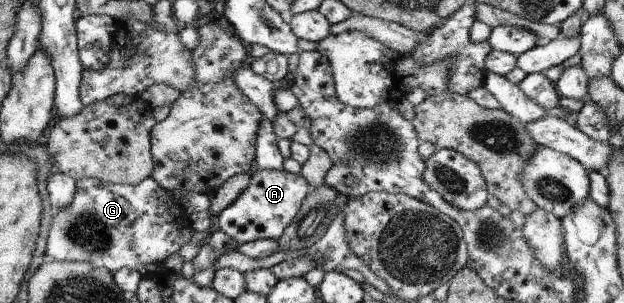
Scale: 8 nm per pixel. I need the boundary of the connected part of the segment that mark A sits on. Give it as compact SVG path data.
M253 168L247 186L223 210L216 214L218 228L235 243L246 244L262 239L277 239L306 198L310 186L299 174L282 170Z

